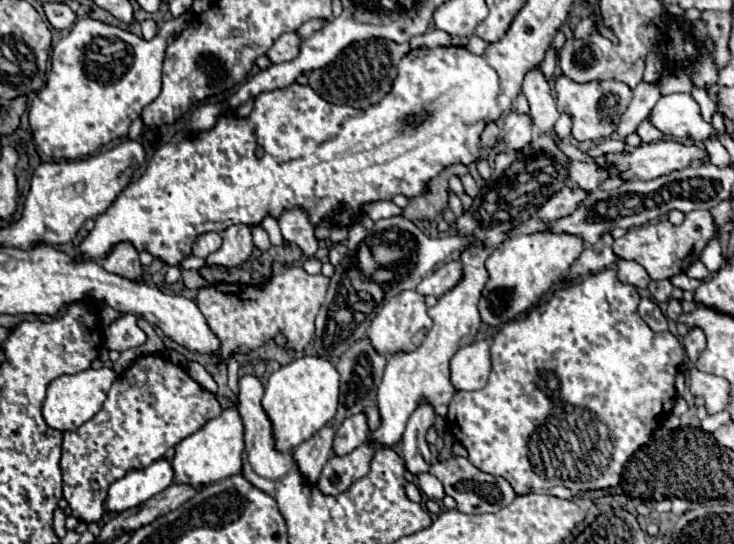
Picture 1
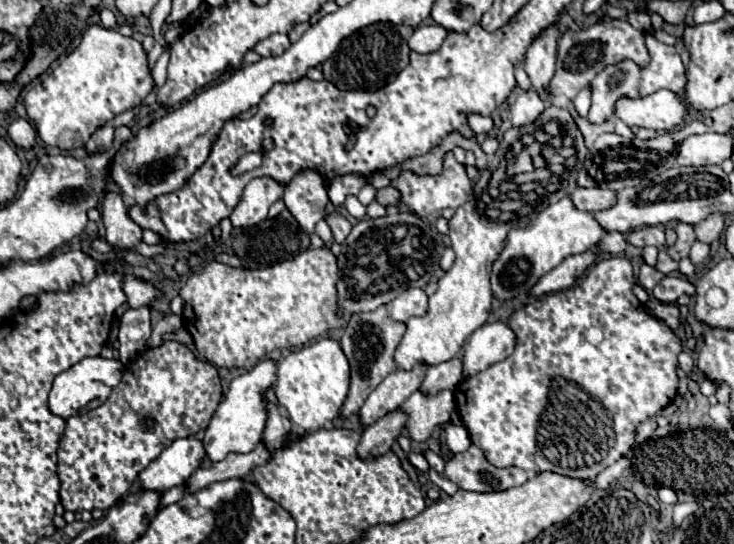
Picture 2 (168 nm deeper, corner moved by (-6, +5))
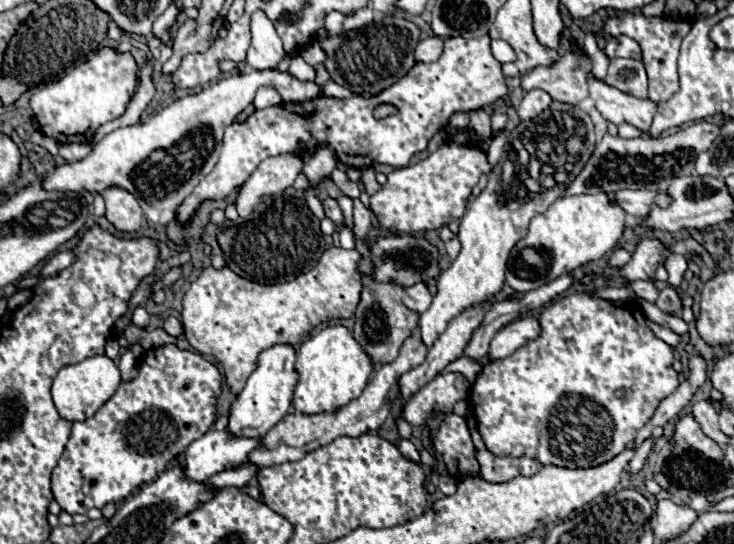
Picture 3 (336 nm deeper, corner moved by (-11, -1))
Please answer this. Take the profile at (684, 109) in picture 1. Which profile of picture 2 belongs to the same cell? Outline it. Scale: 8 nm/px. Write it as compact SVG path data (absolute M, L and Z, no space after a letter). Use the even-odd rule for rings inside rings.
M661 89L647 97L619 97L615 101L615 117L629 127L647 127L655 131L671 131L683 125L687 107L673 91Z

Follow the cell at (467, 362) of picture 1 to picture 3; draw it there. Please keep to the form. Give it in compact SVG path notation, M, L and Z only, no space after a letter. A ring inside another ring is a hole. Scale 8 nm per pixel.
M528 315L528 317L520 317L508 325L504 325L496 335L494 339L490 341L490 349L488 349L488 355L492 361L498 361L498 359L506 359L510 357L516 349L520 349L522 345L526 345L528 341L536 339L540 327L536 323L536 317Z

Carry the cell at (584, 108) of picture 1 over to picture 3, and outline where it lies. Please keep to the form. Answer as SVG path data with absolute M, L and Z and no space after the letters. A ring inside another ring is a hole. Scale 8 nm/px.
M612 59L606 75L606 83L628 95L646 99L648 97L648 79L642 61L636 59Z

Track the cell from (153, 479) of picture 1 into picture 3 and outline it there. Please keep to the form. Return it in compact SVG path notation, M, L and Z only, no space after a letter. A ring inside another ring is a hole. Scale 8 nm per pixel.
M210 429L184 449L176 465L190 481L204 481L228 467L246 463L248 453L258 445L260 439L232 439L226 431Z

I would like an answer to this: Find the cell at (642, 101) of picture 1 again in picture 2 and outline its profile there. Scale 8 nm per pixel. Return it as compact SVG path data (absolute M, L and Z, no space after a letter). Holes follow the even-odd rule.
M645 33L645 45L651 61L641 71L641 95L645 97L659 89L671 89L673 93L679 93L687 83L681 55L673 45L657 41L651 33Z

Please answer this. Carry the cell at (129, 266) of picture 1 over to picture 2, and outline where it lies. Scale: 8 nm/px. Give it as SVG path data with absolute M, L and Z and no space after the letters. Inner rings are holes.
M107 191L101 199L101 219L105 223L105 239L117 247L133 247L141 241L141 227L131 221L129 205L121 199L119 193Z

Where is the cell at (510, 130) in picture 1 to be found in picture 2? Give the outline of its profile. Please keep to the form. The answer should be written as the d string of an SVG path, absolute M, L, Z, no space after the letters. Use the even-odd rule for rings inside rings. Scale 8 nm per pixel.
M529 89L529 91L523 91L517 101L511 105L509 109L509 119L513 121L513 125L529 125L533 123L545 109L545 103L543 99L537 95L535 89Z

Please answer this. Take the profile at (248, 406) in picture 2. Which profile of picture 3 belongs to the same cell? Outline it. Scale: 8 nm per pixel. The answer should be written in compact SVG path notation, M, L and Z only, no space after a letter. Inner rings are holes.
M276 345L260 353L256 371L248 377L244 389L234 397L230 405L228 433L232 437L260 439L288 413L290 403L292 403L294 385L296 385L294 359L296 359L296 351L292 345Z

